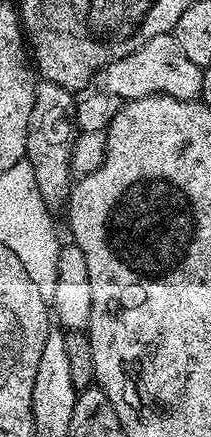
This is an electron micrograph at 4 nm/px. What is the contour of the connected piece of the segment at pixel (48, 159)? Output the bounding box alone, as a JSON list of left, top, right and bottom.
[24,80,76,210]

